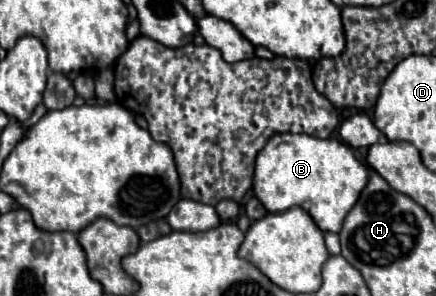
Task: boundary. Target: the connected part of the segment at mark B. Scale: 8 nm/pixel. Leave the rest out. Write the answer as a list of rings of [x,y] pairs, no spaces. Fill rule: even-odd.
[[[277,134],[257,156],[253,192],[267,212],[285,212],[301,206],[323,232],[339,232],[367,180],[367,168],[343,142],[335,138],[321,140],[309,134]]]

